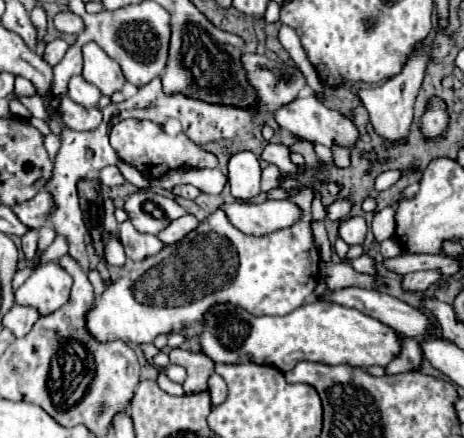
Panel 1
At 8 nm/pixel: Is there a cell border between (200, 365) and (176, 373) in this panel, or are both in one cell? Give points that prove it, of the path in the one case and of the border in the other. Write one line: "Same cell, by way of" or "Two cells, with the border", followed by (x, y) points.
Two cells, with the border (169, 364), (182, 366), (187, 370), (187, 378), (182, 385)

